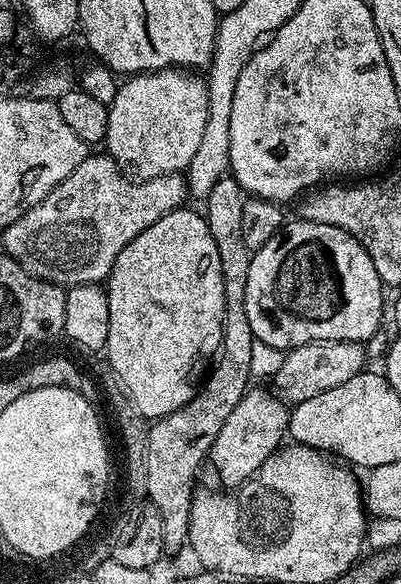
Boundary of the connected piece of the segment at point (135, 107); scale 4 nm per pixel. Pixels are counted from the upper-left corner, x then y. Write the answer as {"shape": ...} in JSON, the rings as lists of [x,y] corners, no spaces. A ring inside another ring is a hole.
{"shape":[[[190,69],[143,71],[119,82],[118,92],[109,103],[108,133],[104,140],[105,154],[135,180],[151,179],[161,175],[177,175],[190,166],[192,156],[200,145],[204,124],[208,122],[208,89],[206,79]]]}

